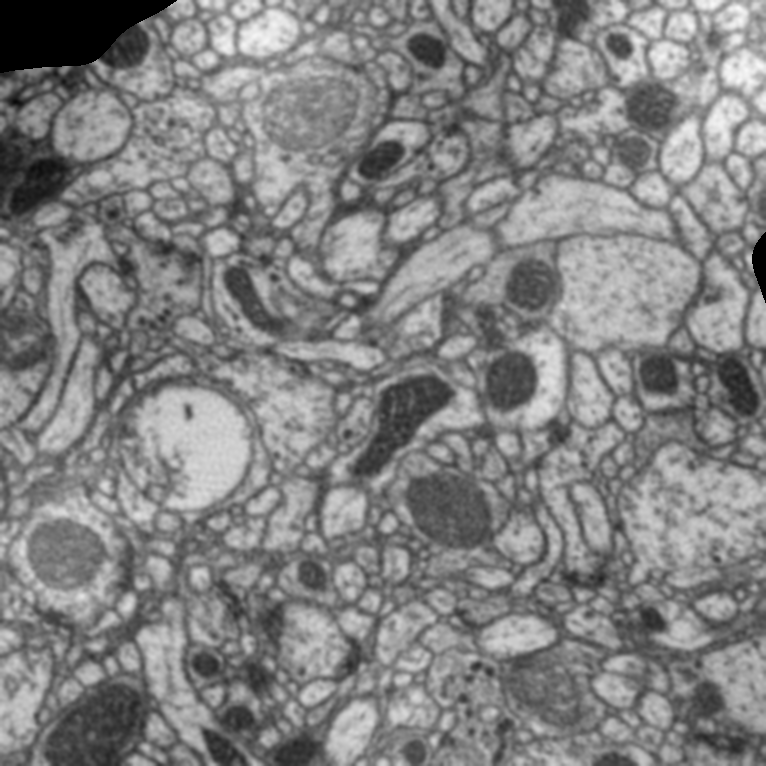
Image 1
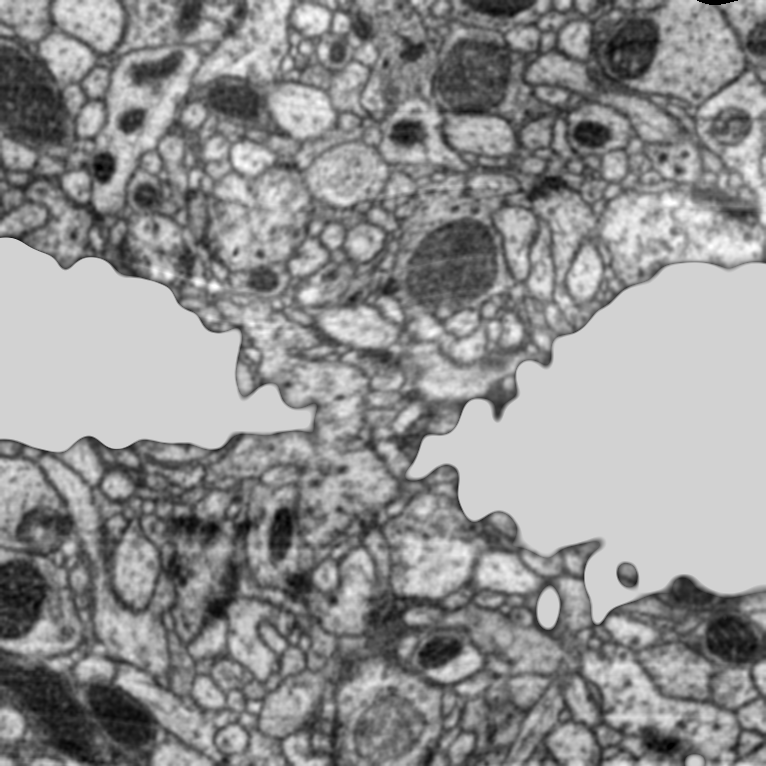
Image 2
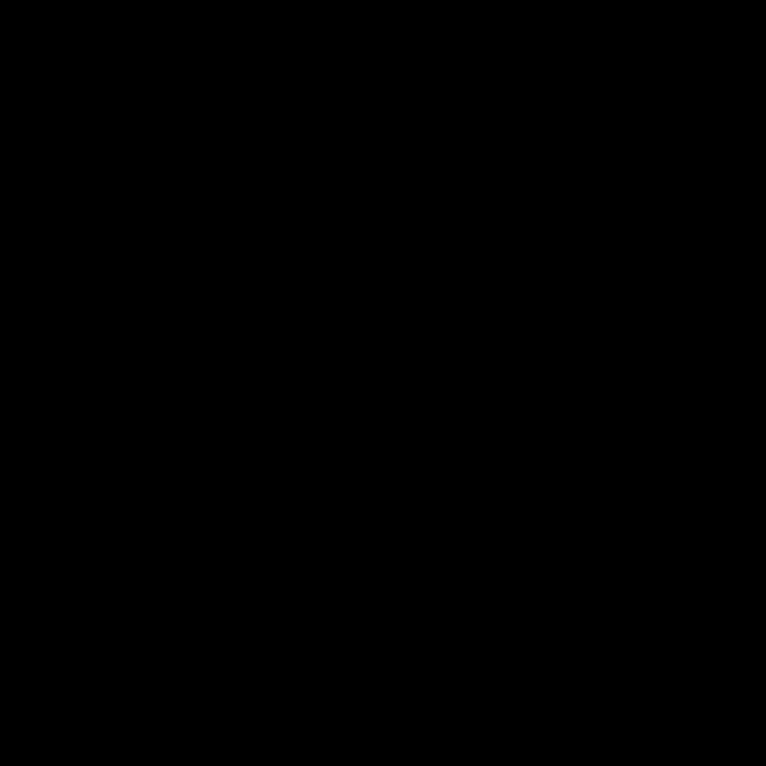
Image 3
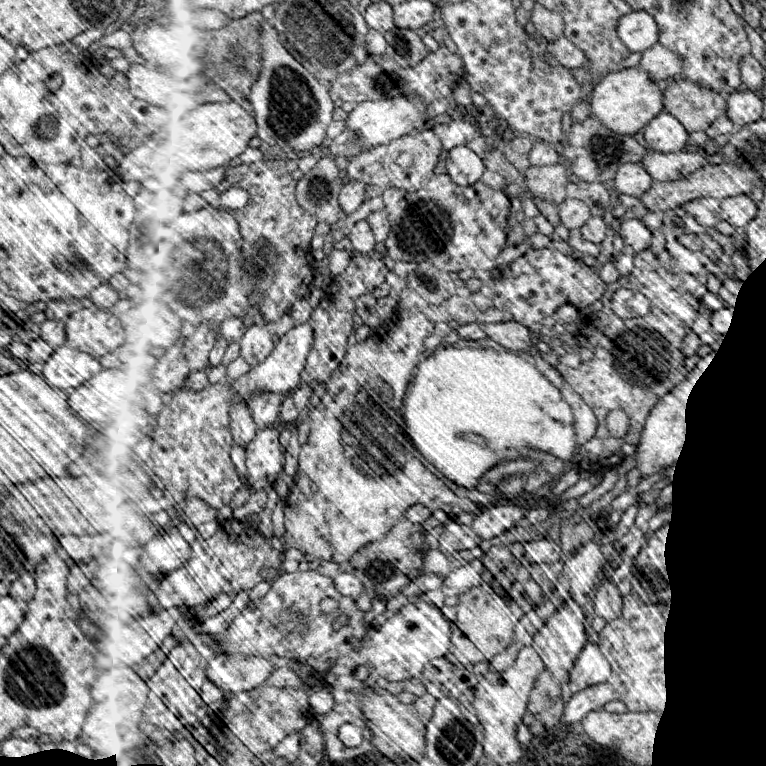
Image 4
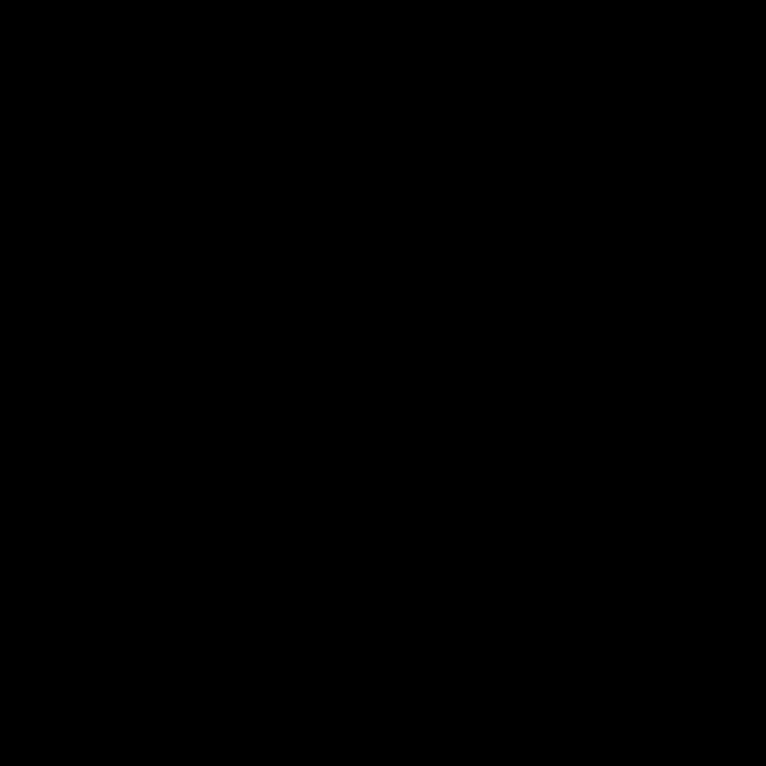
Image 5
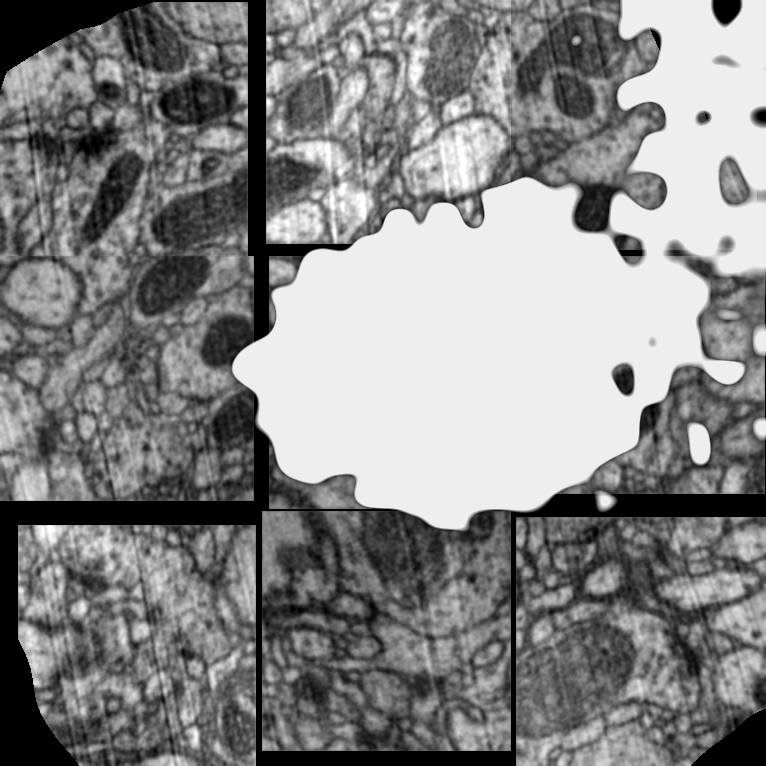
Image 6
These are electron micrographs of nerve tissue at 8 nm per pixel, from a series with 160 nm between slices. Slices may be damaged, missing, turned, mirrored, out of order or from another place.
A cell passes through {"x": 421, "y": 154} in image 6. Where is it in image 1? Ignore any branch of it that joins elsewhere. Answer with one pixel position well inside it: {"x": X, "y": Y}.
{"x": 511, "y": 636}

